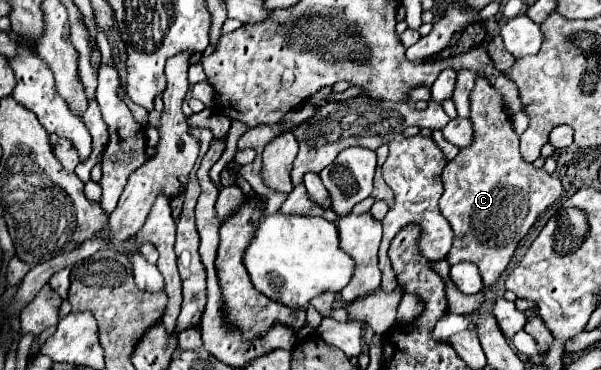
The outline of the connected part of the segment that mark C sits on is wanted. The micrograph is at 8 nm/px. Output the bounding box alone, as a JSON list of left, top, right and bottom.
[439,74,563,288]

